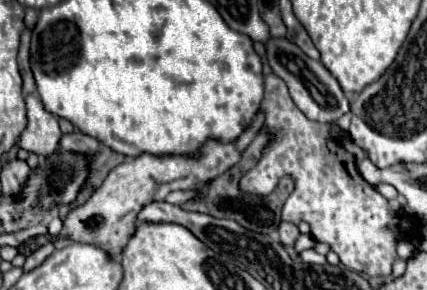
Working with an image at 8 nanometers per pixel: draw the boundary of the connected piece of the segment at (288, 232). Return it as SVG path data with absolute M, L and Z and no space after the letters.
M286 221L280 223L278 233L280 233L280 241L282 241L282 245L294 245L296 239L298 239L298 235L300 235L298 227L296 227L294 223L286 223Z

